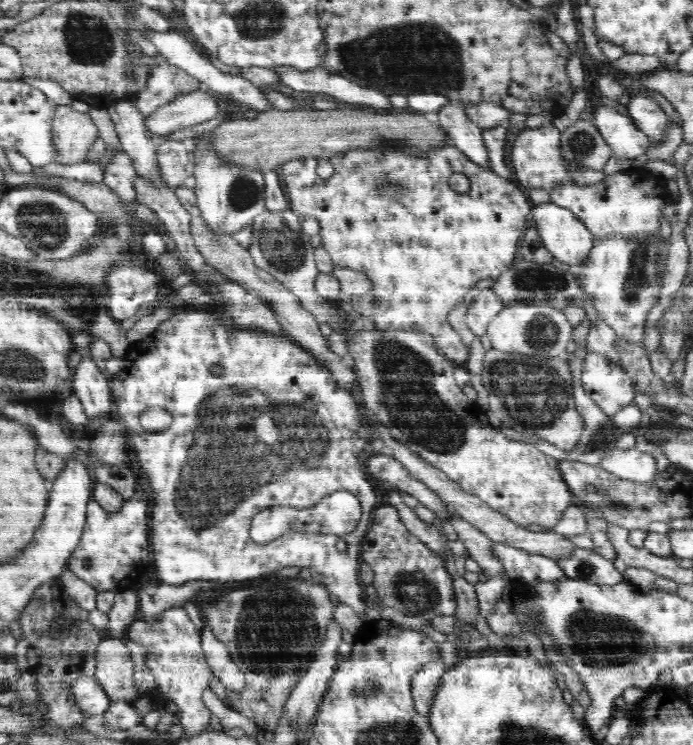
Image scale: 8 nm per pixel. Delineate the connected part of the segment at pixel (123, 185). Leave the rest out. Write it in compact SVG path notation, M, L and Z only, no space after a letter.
M118 150L105 164L103 183L112 189L114 195L118 195L121 202L136 202L134 188L135 178L138 177L136 167L130 156L124 150Z

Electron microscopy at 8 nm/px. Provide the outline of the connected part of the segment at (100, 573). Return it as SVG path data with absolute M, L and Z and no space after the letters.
M139 483L128 502L124 501L120 512L106 512L90 494L86 504L86 520L78 546L70 554L66 569L90 584L97 592L120 593L134 589L152 568L153 556L150 542L150 514L148 496Z

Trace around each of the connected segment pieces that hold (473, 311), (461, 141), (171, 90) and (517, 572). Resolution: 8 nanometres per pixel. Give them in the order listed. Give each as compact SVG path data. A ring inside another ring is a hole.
M488 287L480 289L467 310L467 325L476 336L487 334L492 319L505 307L502 299Z
M451 102L438 112L440 127L448 133L447 146L462 151L472 162L490 170L488 150L483 142L483 130L466 117L466 108L462 104Z
M160 53L154 54L153 59L156 66L146 82L146 90L137 97L137 108L145 119L150 119L160 106L198 91L202 84L188 72L170 65Z
M501 543L492 544L492 555L502 561L506 574L515 582L534 585L568 579L554 559L528 553Z

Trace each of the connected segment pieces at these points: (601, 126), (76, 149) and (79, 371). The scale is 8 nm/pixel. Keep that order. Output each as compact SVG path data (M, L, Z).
M600 106L592 122L616 158L635 159L644 155L650 146L646 134L630 121L623 109Z
M58 106L52 120L53 144L57 148L56 163L78 164L86 159L99 131L88 114L76 112L72 106Z
M84 353L84 357L82 357L77 367L73 369L73 382L70 389L71 393L81 400L88 418L93 420L96 416L102 415L105 416L104 420L107 420L106 418L112 412L112 406L114 406L110 379L104 377L104 374L98 369L96 362L86 353Z

